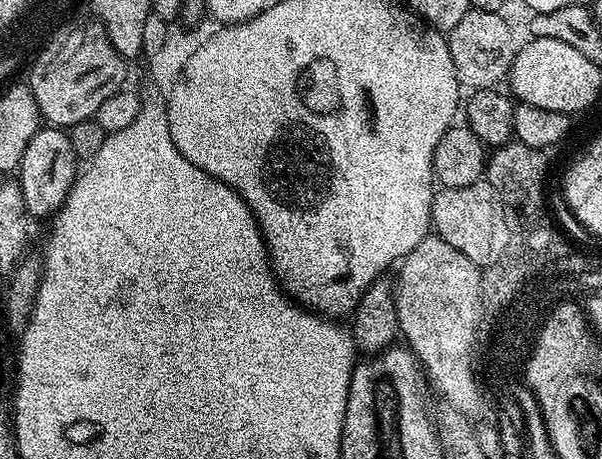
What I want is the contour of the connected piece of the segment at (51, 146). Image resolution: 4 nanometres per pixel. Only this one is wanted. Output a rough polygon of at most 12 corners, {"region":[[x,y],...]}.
{"region":[[43,127],[16,180],[29,216],[65,201],[80,173],[69,132]]}

